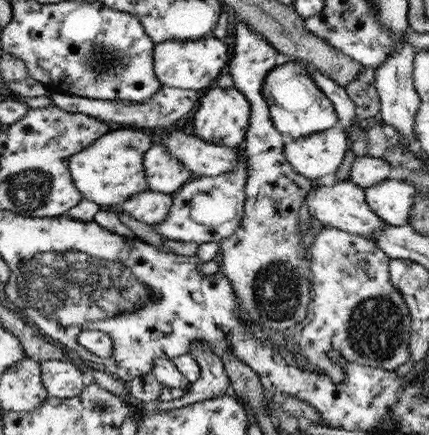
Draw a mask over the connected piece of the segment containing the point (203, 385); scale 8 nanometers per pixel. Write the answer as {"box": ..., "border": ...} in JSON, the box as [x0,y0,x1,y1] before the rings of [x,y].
{"box":[138,339,230,419],"border":[[[198,339],[192,342],[191,349],[188,354],[200,367],[199,379],[191,383],[189,391],[183,397],[180,397],[180,400],[142,402],[142,412],[138,419],[148,416],[156,410],[164,412],[164,410],[179,408],[225,394],[230,381],[220,356],[216,352],[212,352],[212,346],[206,340]]]}

